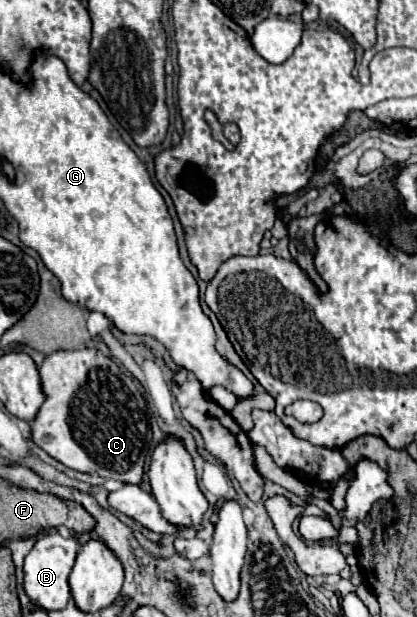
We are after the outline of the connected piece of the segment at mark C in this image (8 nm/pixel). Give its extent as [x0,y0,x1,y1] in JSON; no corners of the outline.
[30,348,152,484]

